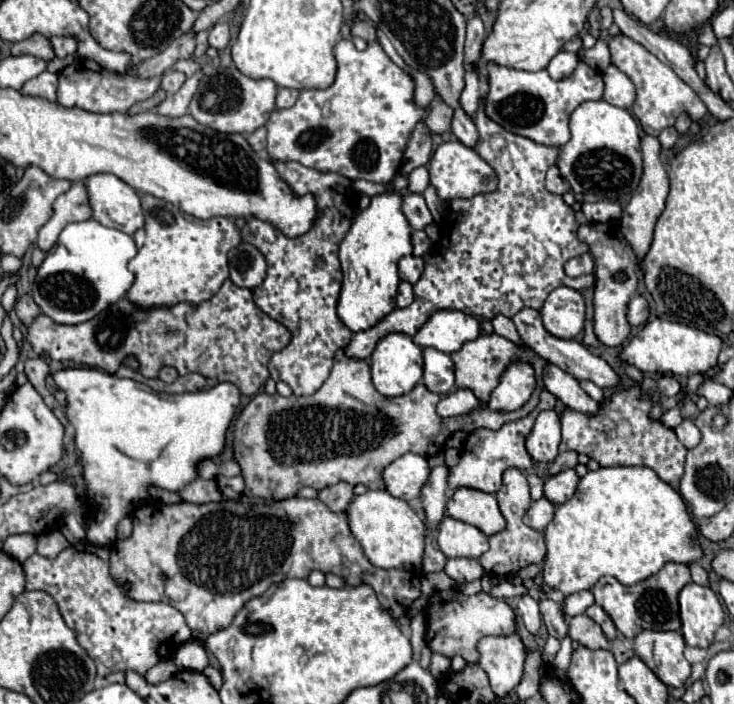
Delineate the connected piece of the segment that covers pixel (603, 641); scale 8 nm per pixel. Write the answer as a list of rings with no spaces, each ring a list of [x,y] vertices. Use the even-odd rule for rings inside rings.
[[[576,615],[568,621],[568,633],[574,641],[578,641],[580,645],[588,647],[588,649],[608,649],[610,641],[606,639],[606,635],[602,633],[600,625],[594,623],[590,617],[586,615]]]

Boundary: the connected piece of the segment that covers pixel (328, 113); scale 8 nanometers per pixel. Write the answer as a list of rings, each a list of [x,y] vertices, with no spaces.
[[[340,39],[334,47],[334,57],[338,61],[338,75],[328,89],[304,89],[294,107],[272,111],[266,123],[268,155],[276,161],[298,161],[304,167],[340,173],[350,179],[388,183],[402,167],[408,139],[418,121],[424,121],[428,109],[414,103],[412,77],[384,53],[380,41],[372,41],[364,51],[358,51],[350,39]]]

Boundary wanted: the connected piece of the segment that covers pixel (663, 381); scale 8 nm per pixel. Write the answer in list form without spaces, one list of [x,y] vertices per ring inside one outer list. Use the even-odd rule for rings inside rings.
[[[666,375],[660,377],[658,387],[660,387],[660,391],[662,391],[664,395],[668,395],[668,397],[674,397],[674,395],[680,393],[680,383],[678,383],[674,377],[666,377]]]

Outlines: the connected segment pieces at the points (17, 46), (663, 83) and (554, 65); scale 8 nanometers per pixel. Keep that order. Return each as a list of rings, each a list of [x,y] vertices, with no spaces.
[[[32,35],[32,37],[28,37],[26,41],[14,43],[14,45],[12,45],[12,55],[14,55],[14,53],[30,53],[30,55],[40,57],[40,59],[44,59],[44,61],[50,61],[50,59],[56,57],[50,39],[44,37],[44,35]]]
[[[626,35],[612,37],[608,41],[608,47],[610,47],[610,53],[612,53],[612,63],[622,73],[626,73],[636,87],[636,101],[632,105],[632,115],[640,121],[640,127],[644,129],[644,133],[658,135],[662,129],[672,127],[680,113],[688,113],[692,121],[698,121],[708,112],[707,107],[692,91],[690,85],[682,81],[656,55],[646,51],[642,45],[638,45],[630,37],[626,37]]]
[[[560,51],[560,53],[550,61],[550,65],[548,65],[546,69],[548,69],[550,77],[554,77],[554,79],[564,79],[564,77],[568,77],[568,75],[576,69],[576,65],[578,65],[576,53],[564,53],[564,51]]]

